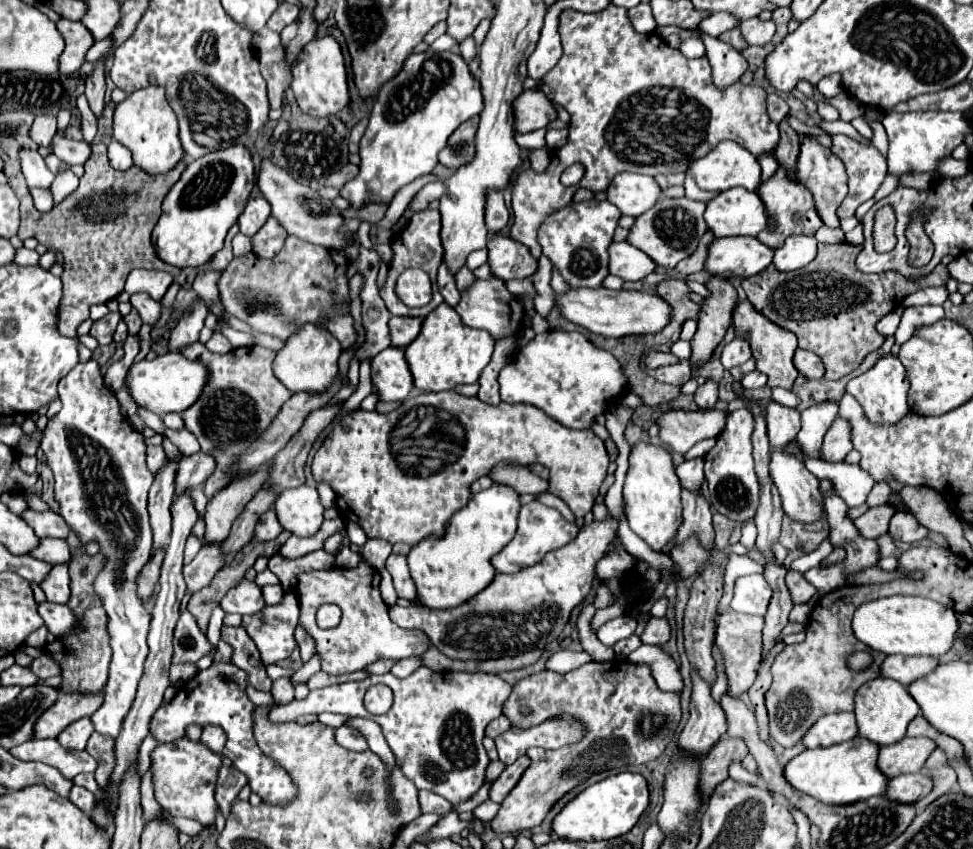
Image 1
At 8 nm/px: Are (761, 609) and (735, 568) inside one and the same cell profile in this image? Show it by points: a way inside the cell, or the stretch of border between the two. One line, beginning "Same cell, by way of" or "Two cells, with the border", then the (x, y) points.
Two cells, with the border (730, 610), (730, 605), (731, 601), (733, 600), (735, 583), (737, 579), (745, 575), (763, 575)

